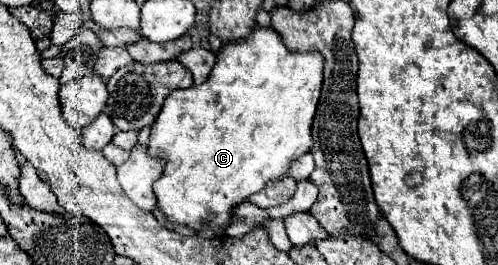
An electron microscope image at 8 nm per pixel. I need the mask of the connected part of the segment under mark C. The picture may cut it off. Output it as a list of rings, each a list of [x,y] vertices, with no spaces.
[[[254,28],[252,36],[230,42],[216,54],[216,66],[204,84],[174,90],[164,100],[148,142],[148,154],[164,160],[164,172],[154,182],[154,194],[166,220],[192,230],[226,228],[238,204],[264,190],[268,182],[288,176],[288,166],[312,148],[310,128],[320,98],[322,68],[324,58],[320,54],[290,54],[272,28]]]

